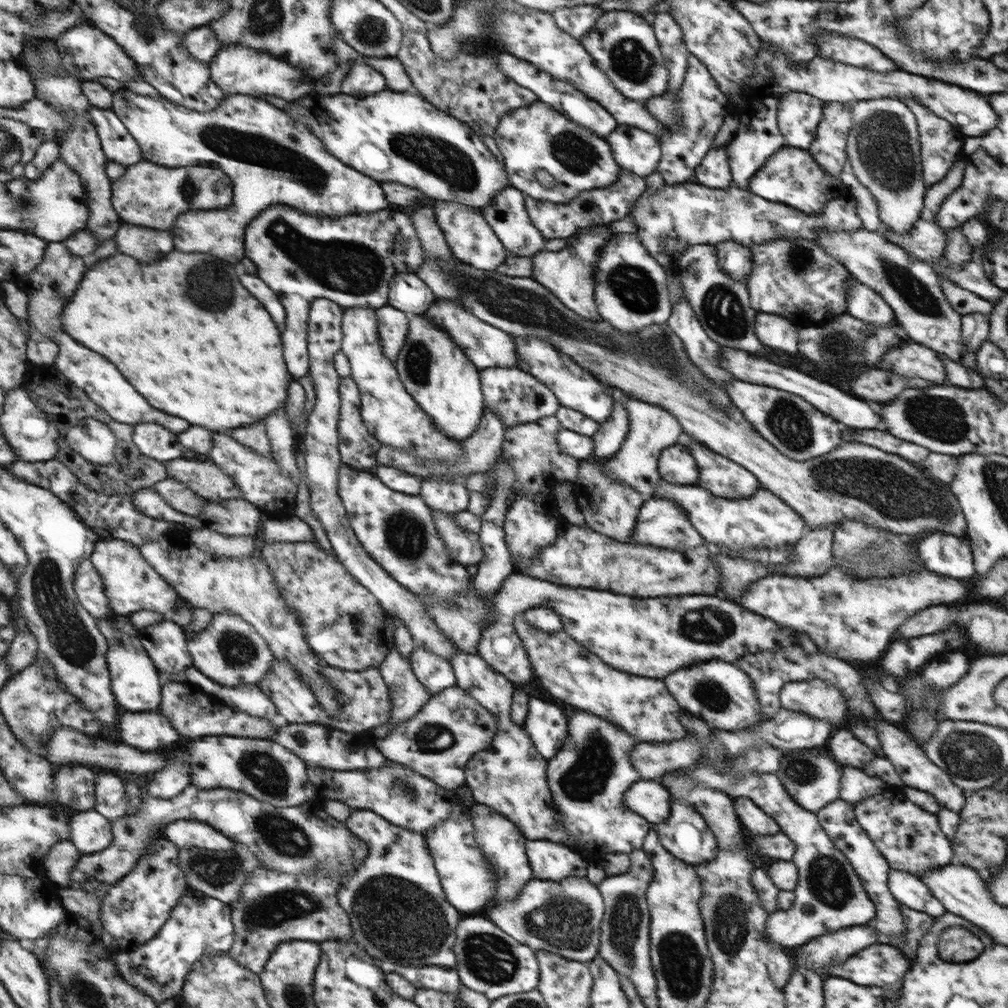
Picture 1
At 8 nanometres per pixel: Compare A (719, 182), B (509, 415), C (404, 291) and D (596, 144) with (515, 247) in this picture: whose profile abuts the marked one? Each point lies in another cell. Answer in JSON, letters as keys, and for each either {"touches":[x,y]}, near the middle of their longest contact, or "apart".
{"A":"apart","B":"apart","C":"apart","D":{"touches":[517,189]}}

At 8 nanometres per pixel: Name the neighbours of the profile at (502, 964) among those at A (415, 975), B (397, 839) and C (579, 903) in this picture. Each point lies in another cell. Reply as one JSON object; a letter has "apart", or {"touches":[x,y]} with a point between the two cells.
{"A":{"touches":[457,975]},"B":{"touches":[453,944]},"C":{"touches":[508,934]}}

